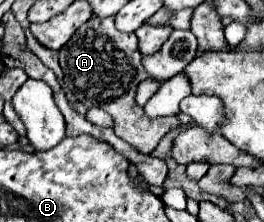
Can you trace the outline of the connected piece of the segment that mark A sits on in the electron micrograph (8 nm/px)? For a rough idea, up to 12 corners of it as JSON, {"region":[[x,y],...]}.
{"region":[[92,16],[60,48],[64,86],[152,152],[180,126],[136,104],[138,38]]}

